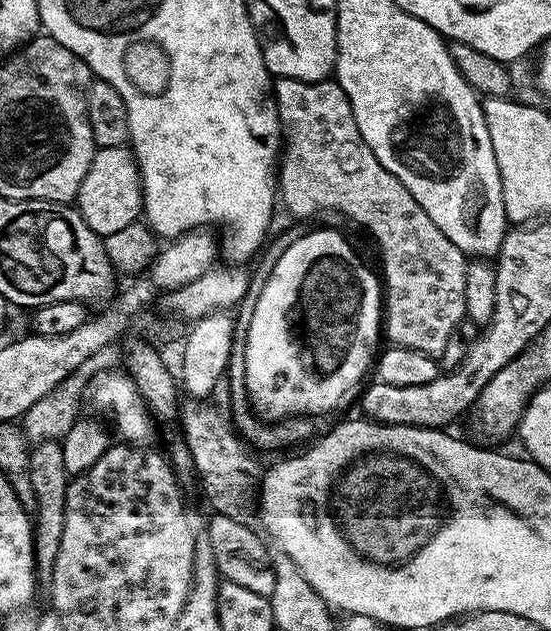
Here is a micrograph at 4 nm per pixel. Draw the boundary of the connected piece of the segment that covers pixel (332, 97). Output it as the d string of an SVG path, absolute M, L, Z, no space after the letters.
M276 78L273 83L275 108L279 110L279 130L281 132L281 166L277 171L277 195L281 205L295 219L307 221L310 215L322 211L340 211L347 219L360 223L375 238L379 246L379 259L383 262L381 283L385 288L385 339L388 344L405 349L417 349L442 357L445 344L453 337L460 323L467 319L465 309L465 273L469 262L437 225L429 218L429 213L413 201L413 193L401 185L381 161L365 145L349 105L349 97L339 87L338 82L324 81L306 83L296 79Z

